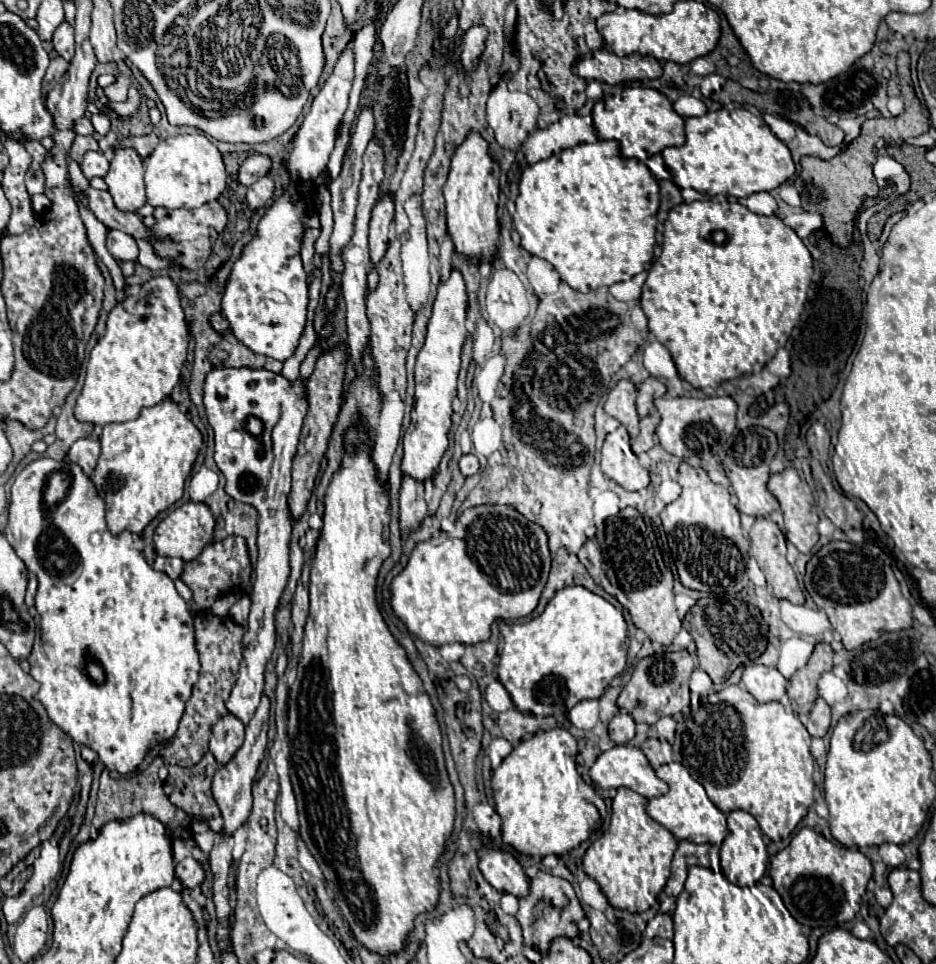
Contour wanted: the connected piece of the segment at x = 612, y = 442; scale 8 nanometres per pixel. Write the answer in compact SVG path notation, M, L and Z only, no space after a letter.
M619 426L603 442L601 470L625 490L643 490L649 486L651 458L646 451L635 455L625 426Z

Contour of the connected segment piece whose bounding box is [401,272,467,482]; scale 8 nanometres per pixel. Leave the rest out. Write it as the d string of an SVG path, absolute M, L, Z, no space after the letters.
M451 272L449 280L439 284L433 314L427 324L425 344L417 356L415 364L415 404L411 412L411 424L403 436L405 456L401 462L403 476L409 476L417 482L425 482L437 476L439 462L449 446L449 428L451 428L451 402L457 396L457 374L461 364L461 348L465 340L465 308L467 294L465 282L459 272Z

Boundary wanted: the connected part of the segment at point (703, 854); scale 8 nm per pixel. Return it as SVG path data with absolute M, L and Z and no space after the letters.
M679 842L679 848L675 852L673 864L671 864L671 876L665 884L665 894L679 896L683 890L683 884L687 880L687 870L691 866L707 866L709 864L709 846L707 844L693 844L693 842Z

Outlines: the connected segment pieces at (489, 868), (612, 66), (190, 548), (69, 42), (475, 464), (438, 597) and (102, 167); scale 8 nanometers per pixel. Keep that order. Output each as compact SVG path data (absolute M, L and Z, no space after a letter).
M485 840L483 850L479 852L479 870L497 892L513 894L517 898L529 896L529 878L521 864L509 852L493 850Z
M605 48L578 60L572 70L587 81L607 82L611 86L633 80L653 80L663 74L659 60L653 56L617 56Z
M187 502L179 508L175 508L167 518L163 518L155 530L155 550L161 556L177 556L185 562L195 560L203 548L213 540L213 528L215 528L215 518L207 504L203 502Z
M63 22L57 28L57 32L53 34L53 46L55 46L55 50L57 50L57 54L61 58L65 58L67 62L73 60L73 56L75 56L75 40L73 40L73 28L67 22Z
M465 454L461 460L459 460L459 468L465 476L471 476L475 472L479 472L479 460L475 454Z
M485 504L467 508L455 522L451 532L433 534L429 540L415 546L405 570L391 582L393 612L407 624L409 632L423 642L443 646L451 642L479 644L489 640L495 620L525 618L541 598L551 570L551 550L547 532L527 520L521 512L507 504Z
M87 152L81 160L81 172L87 180L95 178L95 176L105 176L109 170L109 162L101 152Z

